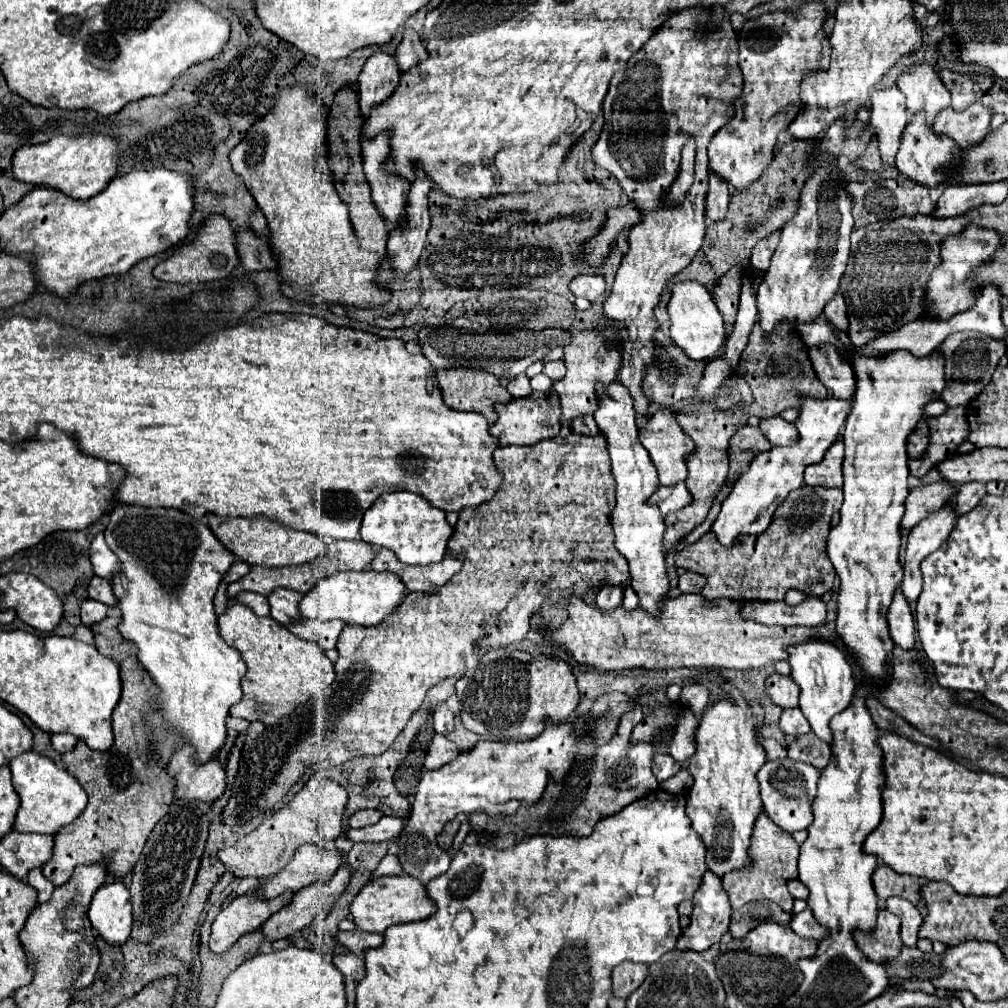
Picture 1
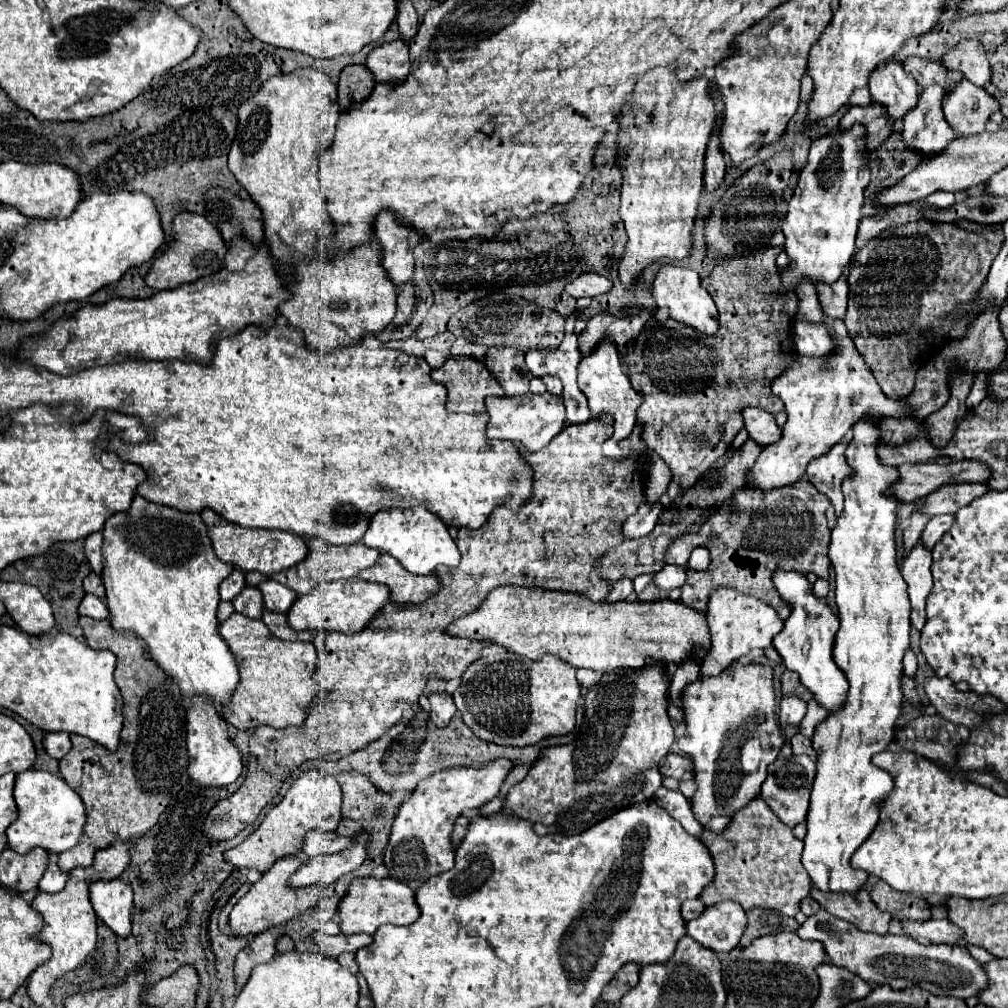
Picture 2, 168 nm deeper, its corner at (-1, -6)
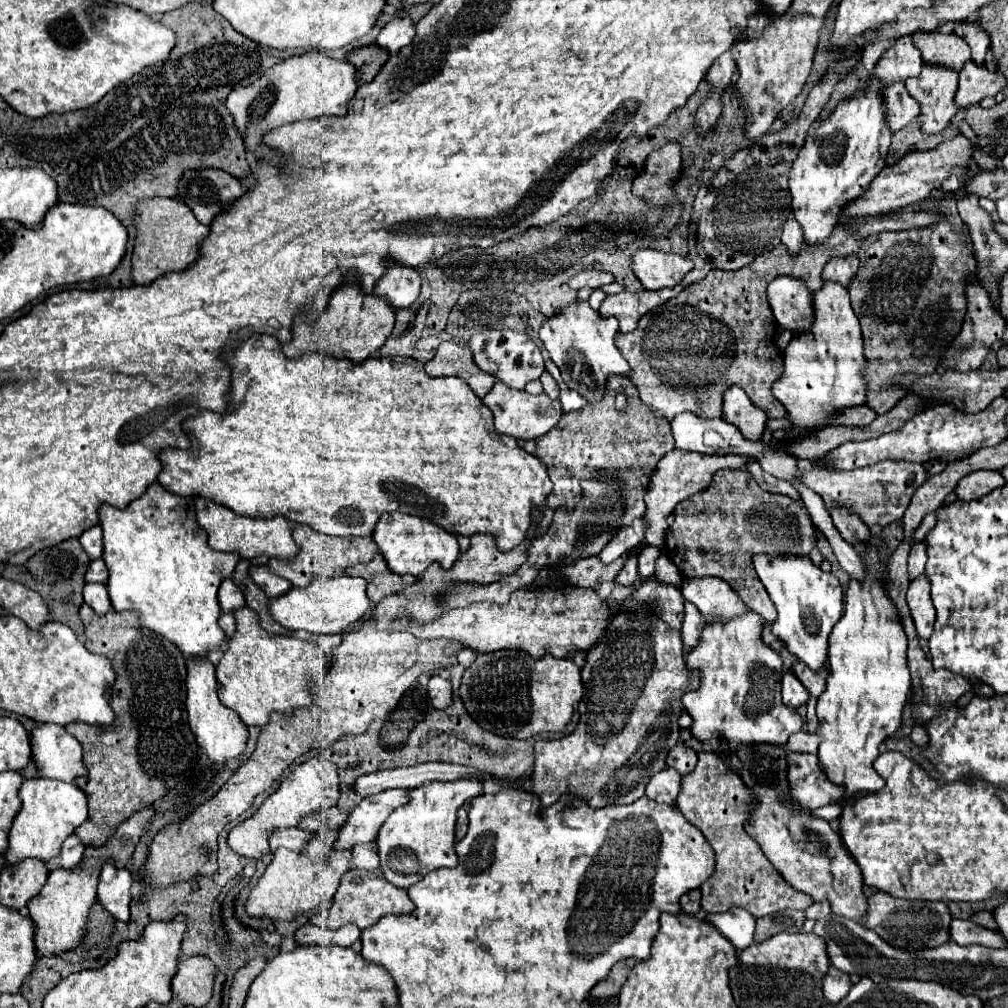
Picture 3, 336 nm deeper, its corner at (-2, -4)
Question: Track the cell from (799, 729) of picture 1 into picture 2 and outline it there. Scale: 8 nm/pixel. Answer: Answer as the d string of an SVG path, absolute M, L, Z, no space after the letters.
M786 694L780 700L780 722L798 726L806 714L806 702L800 696Z

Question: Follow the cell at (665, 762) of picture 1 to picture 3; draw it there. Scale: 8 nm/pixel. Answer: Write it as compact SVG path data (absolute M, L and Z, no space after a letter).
M677 744L675 748L669 750L667 754L667 768L675 768L681 776L693 772L693 768L697 766L697 752L689 746Z

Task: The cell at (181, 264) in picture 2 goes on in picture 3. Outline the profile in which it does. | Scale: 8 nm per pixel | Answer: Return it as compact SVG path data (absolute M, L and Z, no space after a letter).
M149 198L137 206L137 240L133 250L133 280L147 286L159 276L169 272L181 272L199 260L201 240L205 240L209 228L195 220L195 214L187 204L173 198Z

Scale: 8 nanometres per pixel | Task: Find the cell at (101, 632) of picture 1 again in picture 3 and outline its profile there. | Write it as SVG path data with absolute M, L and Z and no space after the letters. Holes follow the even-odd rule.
M83 604L79 616L85 626L85 646L93 654L111 658L113 670L117 672L117 680L111 688L111 706L117 714L113 728L99 730L81 722L65 726L65 730L83 746L83 764L87 768L87 776L77 778L75 784L87 794L89 818L75 830L75 834L85 846L97 848L105 844L123 820L153 806L179 780L183 780L183 776L195 766L197 744L185 712L187 666L175 644L157 638L151 630L143 628L141 646L139 614L135 612L119 614L109 610L105 616L97 616L87 604ZM163 732L165 744L159 744Z

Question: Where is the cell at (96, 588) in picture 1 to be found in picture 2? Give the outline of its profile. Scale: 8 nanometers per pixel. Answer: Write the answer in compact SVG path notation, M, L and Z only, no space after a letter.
M90 572L90 574L86 576L86 580L84 580L84 590L86 590L88 594L94 594L94 596L98 596L98 598L104 598L104 584L102 584L102 578L100 578L98 574Z

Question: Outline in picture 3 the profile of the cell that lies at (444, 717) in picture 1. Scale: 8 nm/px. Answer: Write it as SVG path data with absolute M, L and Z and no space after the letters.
M431 676L429 690L427 692L429 692L429 698L431 698L433 708L437 708L437 710L445 710L453 702L451 682L445 680L445 678L441 678L441 676Z

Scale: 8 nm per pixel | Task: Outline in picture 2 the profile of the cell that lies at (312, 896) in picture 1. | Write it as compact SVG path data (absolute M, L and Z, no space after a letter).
M272 928L270 932L262 932L258 934L248 946L246 950L242 950L236 958L236 966L234 966L234 974L236 974L236 990L240 990L248 978L254 966L270 962L276 956L276 938L284 934L284 930Z

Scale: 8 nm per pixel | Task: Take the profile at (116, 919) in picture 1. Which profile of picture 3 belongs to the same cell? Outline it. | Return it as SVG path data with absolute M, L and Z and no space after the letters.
M105 862L99 876L97 900L99 904L121 922L129 920L129 902L131 902L131 874L125 868L115 868L113 862Z

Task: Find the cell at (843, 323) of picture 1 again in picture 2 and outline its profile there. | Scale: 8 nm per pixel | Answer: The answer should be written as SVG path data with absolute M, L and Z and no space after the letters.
M842 274L838 282L816 284L818 304L828 318L844 318L846 314L846 300L848 300L848 274Z

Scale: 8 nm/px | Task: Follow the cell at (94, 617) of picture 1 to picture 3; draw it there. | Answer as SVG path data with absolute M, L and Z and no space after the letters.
M85 584L83 598L85 598L85 604L89 604L99 616L111 610L111 600L105 584Z

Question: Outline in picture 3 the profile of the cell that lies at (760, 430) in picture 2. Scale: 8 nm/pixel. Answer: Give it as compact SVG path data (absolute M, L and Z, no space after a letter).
M729 388L725 392L723 420L735 424L747 440L761 440L767 430L767 414L755 406L741 388Z

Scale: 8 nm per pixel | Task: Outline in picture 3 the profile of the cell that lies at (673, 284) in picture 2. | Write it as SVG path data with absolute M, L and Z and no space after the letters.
M647 248L639 250L633 256L631 268L645 286L645 290L675 288L677 284L683 282L687 272L693 270L693 260Z

